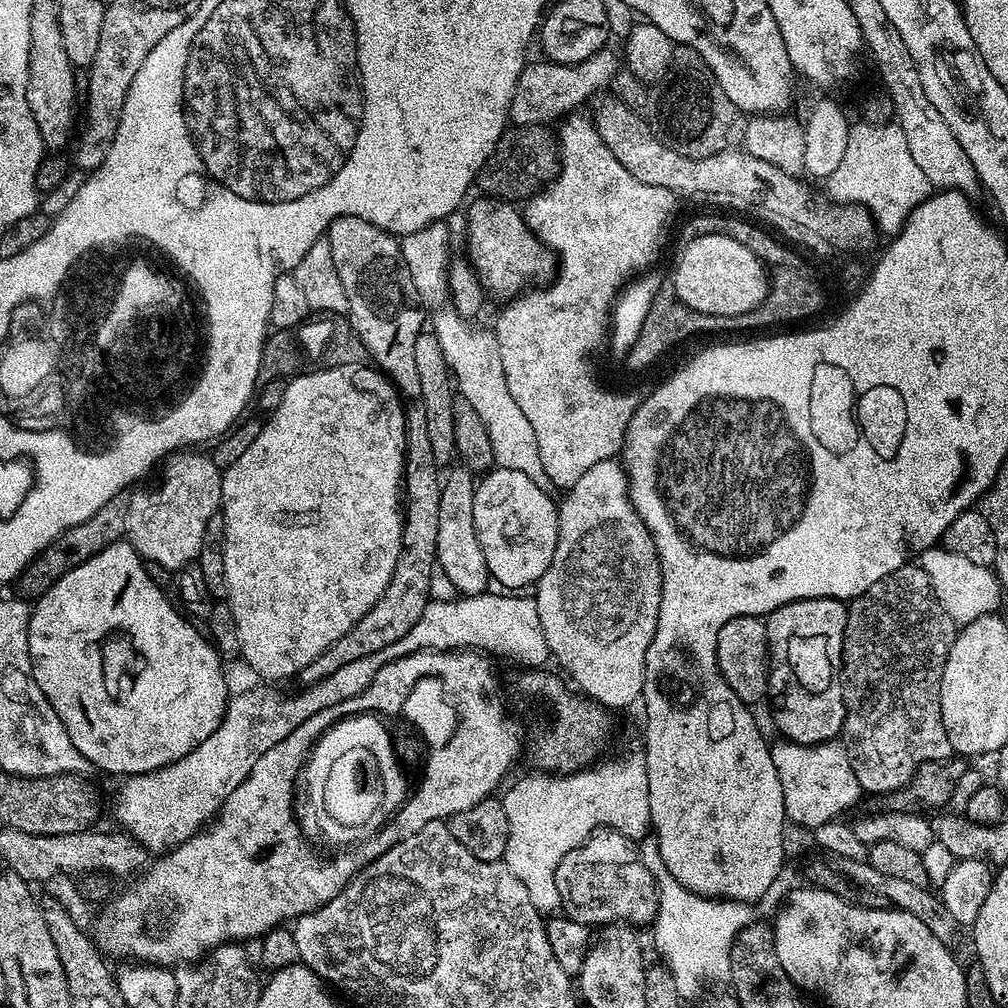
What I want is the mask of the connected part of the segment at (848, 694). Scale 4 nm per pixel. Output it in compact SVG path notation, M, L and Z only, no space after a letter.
M916 562L903 564L898 570L886 574L874 586L867 588L861 596L855 597L847 605L848 617L846 618L846 630L842 642L842 654L840 655L840 685L842 686L842 698L844 699L844 727L842 729L842 743L849 755L850 765L854 775L858 778L865 793L892 792L895 788L903 789L915 777L915 774L923 764L929 764L931 760L947 761L953 755L950 742L946 738L946 726L942 722L942 702L940 691L942 690L942 670L948 661L950 646L956 640L958 627L955 623L949 623L948 616L940 611L940 607L933 603L933 596L929 593L929 583L926 582L926 573L919 568Z

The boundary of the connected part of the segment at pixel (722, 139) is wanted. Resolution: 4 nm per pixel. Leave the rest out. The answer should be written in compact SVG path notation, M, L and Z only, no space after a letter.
M676 44L673 47L672 61L666 74L648 84L646 110L642 110L639 114L665 144L669 144L674 150L678 150L678 154L686 158L710 158L710 154L735 149L744 139L745 113L741 112L738 106L734 106L730 98L726 98L726 90L718 86L710 66L706 66L704 59L685 44Z

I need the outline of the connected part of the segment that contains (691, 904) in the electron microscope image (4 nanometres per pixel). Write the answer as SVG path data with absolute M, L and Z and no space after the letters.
M680 894L684 896L661 895L660 905L656 911L654 929L656 928L656 948L660 951L659 958L673 975L674 983L680 991L681 997L696 996L700 986L707 976L720 976L730 969L730 954L732 944L739 934L750 922L748 916L749 905L735 900L713 898L699 894Z

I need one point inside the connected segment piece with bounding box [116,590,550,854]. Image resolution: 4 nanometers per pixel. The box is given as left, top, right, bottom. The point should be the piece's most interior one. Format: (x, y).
(160, 809)

